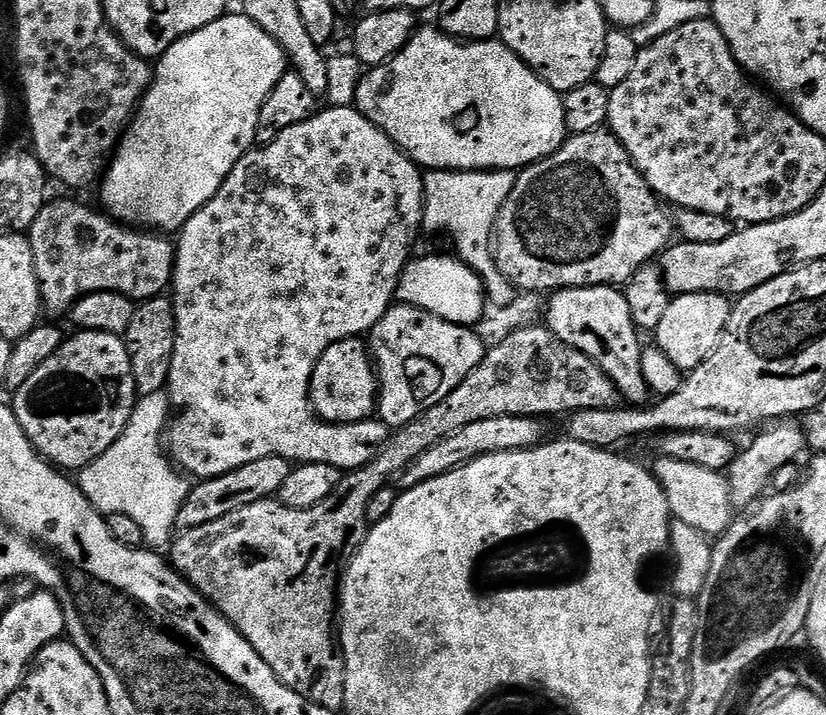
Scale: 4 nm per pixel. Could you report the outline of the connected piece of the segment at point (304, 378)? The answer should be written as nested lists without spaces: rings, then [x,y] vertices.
[[[328,106],[325,109],[325,112],[324,109],[317,111],[306,122],[298,122],[298,126],[290,126],[290,130],[282,130],[274,142],[253,147],[251,152],[247,152],[238,166],[230,170],[218,194],[214,194],[214,198],[206,202],[202,210],[195,212],[185,222],[175,241],[176,272],[172,275],[170,288],[173,293],[176,291],[176,341],[166,389],[173,413],[166,433],[166,448],[175,467],[189,477],[196,476],[192,478],[197,481],[218,478],[222,474],[230,474],[230,470],[238,470],[238,466],[250,466],[250,462],[258,462],[258,458],[275,456],[296,464],[326,462],[347,474],[366,467],[389,443],[390,429],[379,422],[364,420],[360,424],[329,424],[327,420],[321,420],[312,408],[312,369],[324,351],[334,346],[334,342],[360,338],[371,333],[372,327],[393,307],[400,276],[413,255],[416,235],[422,232],[424,178],[417,164],[355,107]]]

